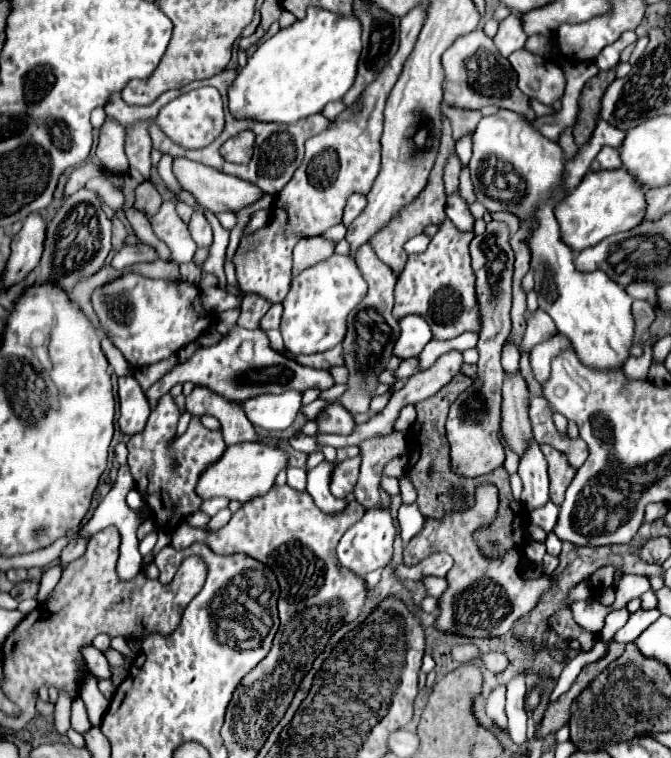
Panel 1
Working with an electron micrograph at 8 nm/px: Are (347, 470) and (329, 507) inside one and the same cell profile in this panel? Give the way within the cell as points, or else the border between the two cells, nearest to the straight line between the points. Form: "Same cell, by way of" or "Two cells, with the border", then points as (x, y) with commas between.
Two cells, with the border (339, 461), (337, 467), (334, 467), (334, 472), (332, 478), (330, 479), (330, 491), (332, 492), (332, 495), (335, 498), (345, 499)

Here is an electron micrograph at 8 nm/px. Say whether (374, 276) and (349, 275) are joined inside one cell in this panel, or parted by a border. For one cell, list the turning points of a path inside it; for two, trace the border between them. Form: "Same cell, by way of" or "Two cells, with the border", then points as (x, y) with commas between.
Two cells, with the border (346, 330), (348, 315), (361, 303), (361, 300), (363, 300), (368, 292), (368, 284), (363, 276), (361, 276), (361, 271), (357, 268), (354, 257)

